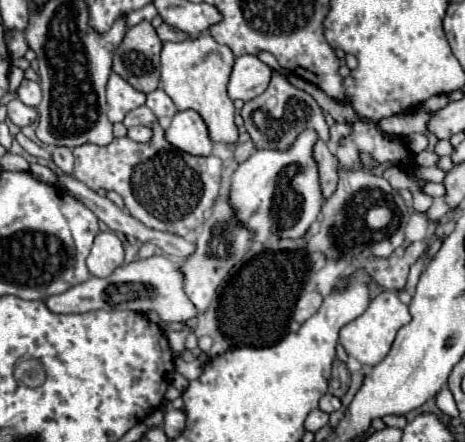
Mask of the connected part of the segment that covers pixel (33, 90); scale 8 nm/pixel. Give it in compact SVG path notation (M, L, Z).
M24 78L22 84L20 84L20 88L18 88L18 98L20 98L24 104L28 104L28 106L38 106L40 100L42 100L40 84Z

